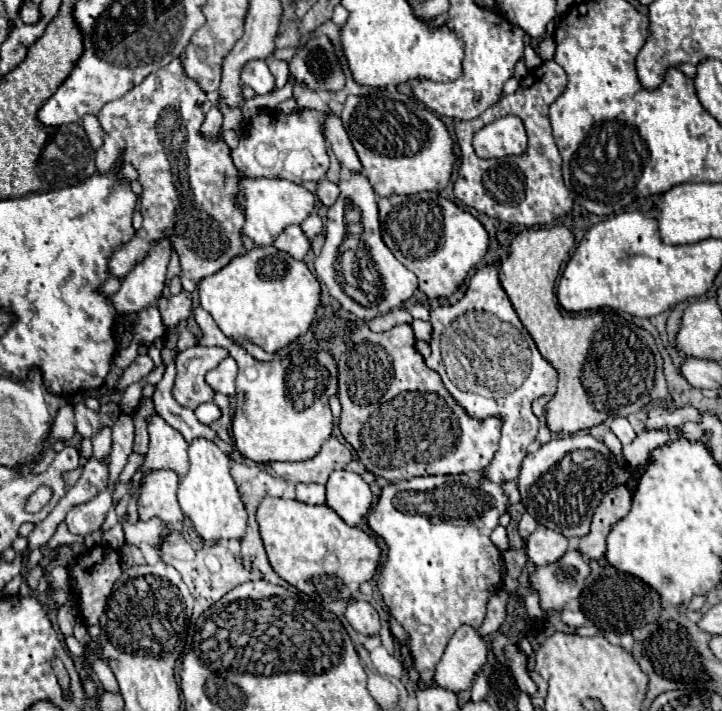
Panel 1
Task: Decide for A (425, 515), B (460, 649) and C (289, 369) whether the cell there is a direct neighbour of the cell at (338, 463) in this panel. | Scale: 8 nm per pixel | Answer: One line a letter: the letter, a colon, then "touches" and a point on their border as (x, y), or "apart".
A: apart
B: apart
C: touches (301, 460)

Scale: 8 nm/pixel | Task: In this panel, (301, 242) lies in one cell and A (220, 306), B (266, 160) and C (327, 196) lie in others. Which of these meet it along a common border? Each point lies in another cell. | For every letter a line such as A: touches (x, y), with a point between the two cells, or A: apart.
A: touches (287, 252)
B: apart
C: apart

